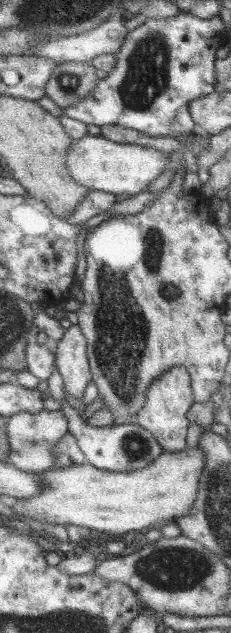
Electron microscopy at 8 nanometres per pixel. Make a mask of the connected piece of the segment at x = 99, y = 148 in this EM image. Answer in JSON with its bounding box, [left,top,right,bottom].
[68,136,168,197]

